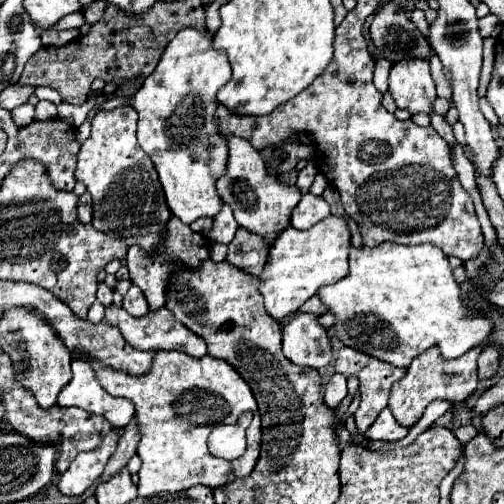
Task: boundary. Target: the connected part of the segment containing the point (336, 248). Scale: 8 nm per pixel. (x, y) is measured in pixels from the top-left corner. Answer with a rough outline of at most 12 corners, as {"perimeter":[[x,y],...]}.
{"perimeter":[[330,215],[286,227],[258,277],[278,321],[348,275],[350,233]]}

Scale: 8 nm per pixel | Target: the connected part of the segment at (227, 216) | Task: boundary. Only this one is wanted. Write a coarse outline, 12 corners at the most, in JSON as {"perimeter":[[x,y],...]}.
{"perimeter":[[226,203],[214,217],[210,241],[228,245],[238,223]]}

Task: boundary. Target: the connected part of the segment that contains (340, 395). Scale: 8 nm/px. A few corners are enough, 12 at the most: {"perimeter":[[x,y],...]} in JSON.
{"perimeter":[[334,373],[324,403],[334,409],[346,397],[346,377]]}

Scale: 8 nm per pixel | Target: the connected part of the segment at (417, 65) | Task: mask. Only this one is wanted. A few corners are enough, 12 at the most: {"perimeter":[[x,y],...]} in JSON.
{"perimeter":[[422,59],[394,63],[388,79],[400,109],[434,113],[436,87]]}

